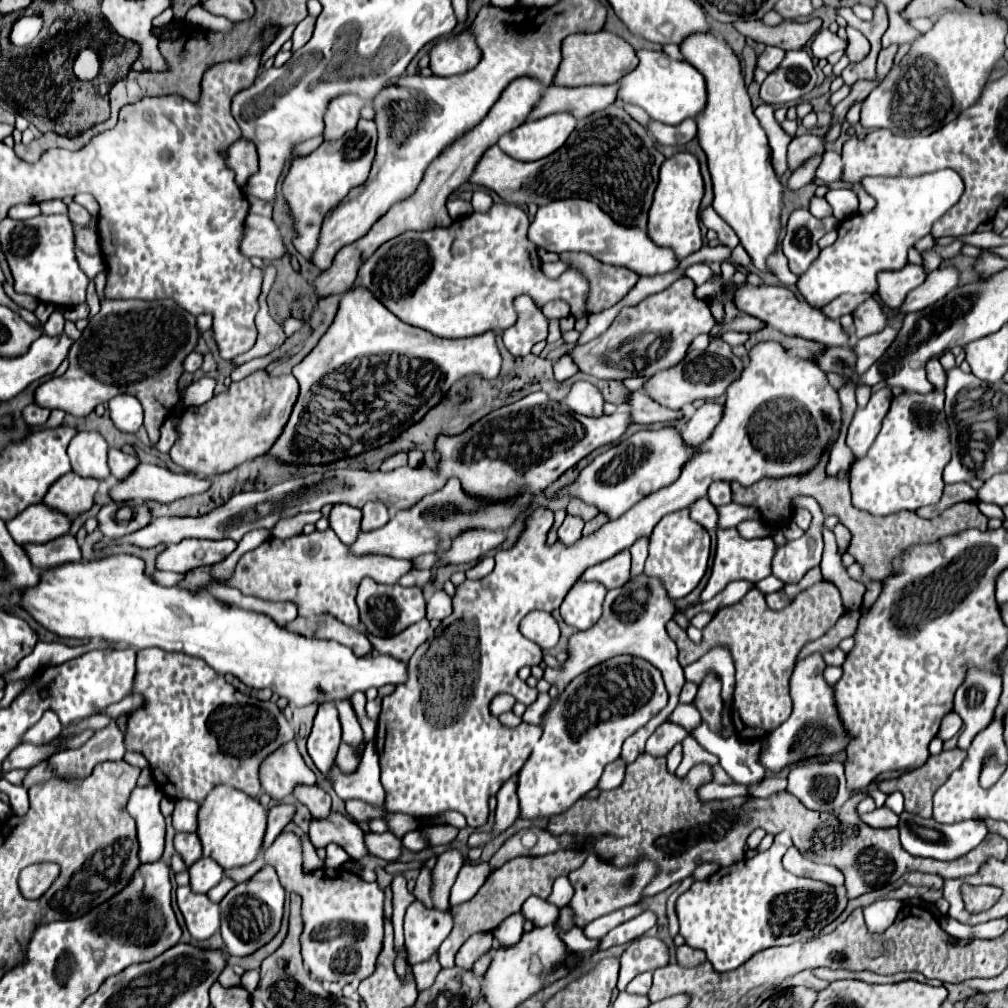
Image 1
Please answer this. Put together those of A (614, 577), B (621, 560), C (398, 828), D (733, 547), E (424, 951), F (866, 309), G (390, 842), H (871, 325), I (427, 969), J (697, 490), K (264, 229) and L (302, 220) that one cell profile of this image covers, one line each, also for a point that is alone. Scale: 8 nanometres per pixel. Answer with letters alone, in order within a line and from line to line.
A B
C
D
E
F H
G
I
J
K
L

